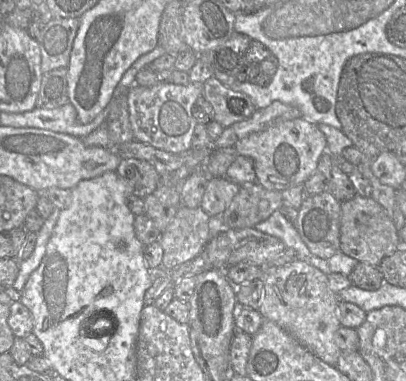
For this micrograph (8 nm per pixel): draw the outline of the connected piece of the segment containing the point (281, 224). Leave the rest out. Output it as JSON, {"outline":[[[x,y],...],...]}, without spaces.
{"outline":[[[279,209],[273,212],[268,219],[257,224],[255,228],[282,240],[287,248],[292,248],[296,251],[298,259],[317,267],[326,275],[333,273],[331,272],[328,259],[320,258],[311,253],[301,239],[296,226]]]}

